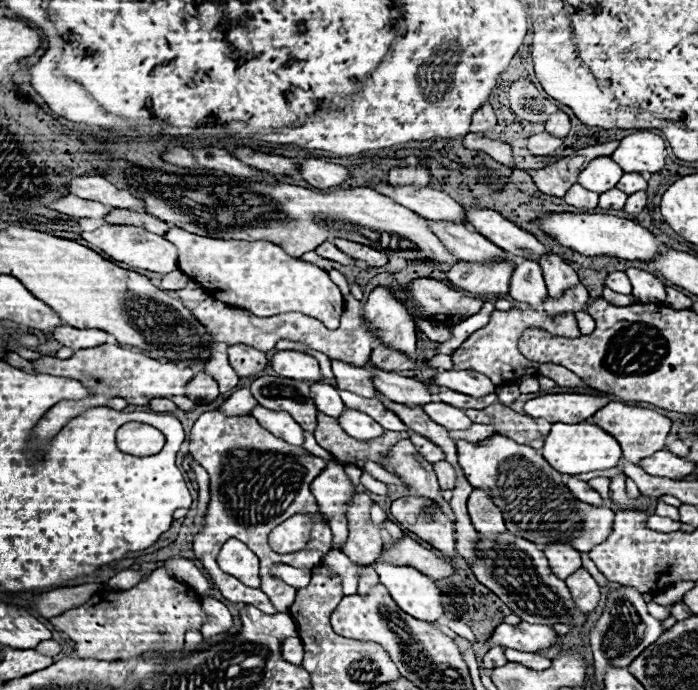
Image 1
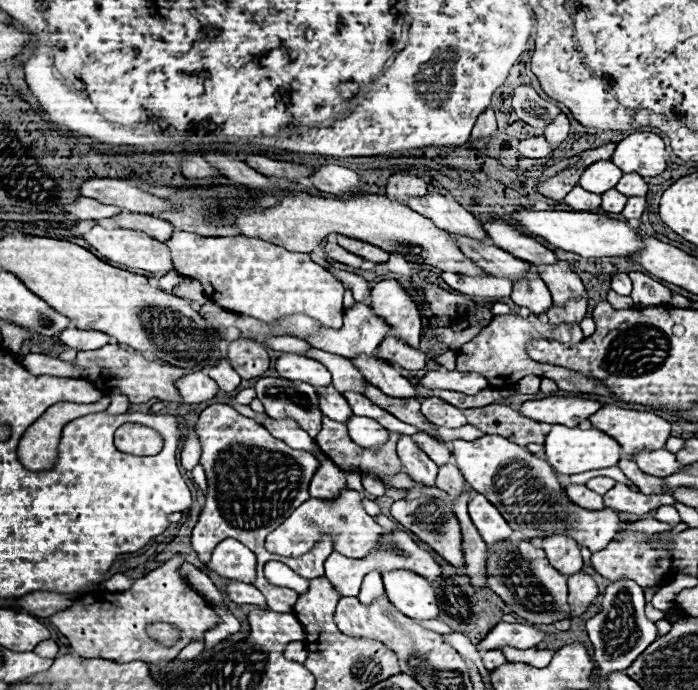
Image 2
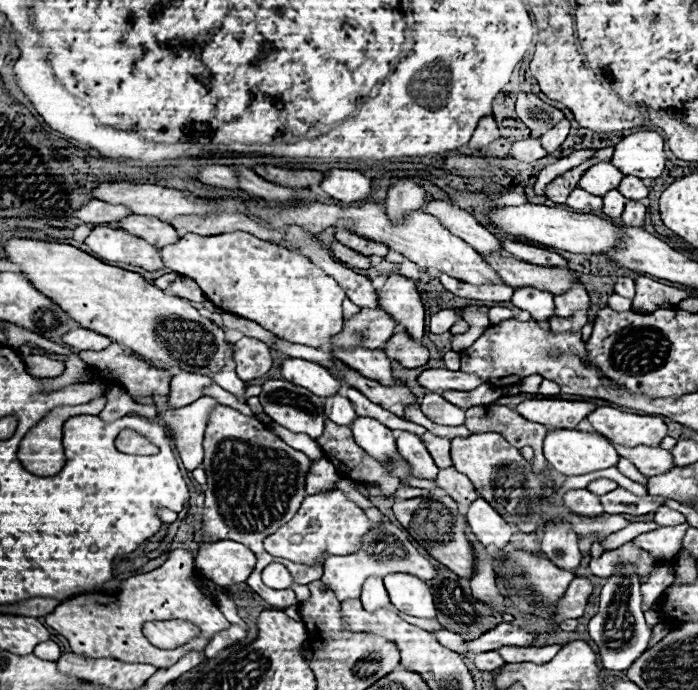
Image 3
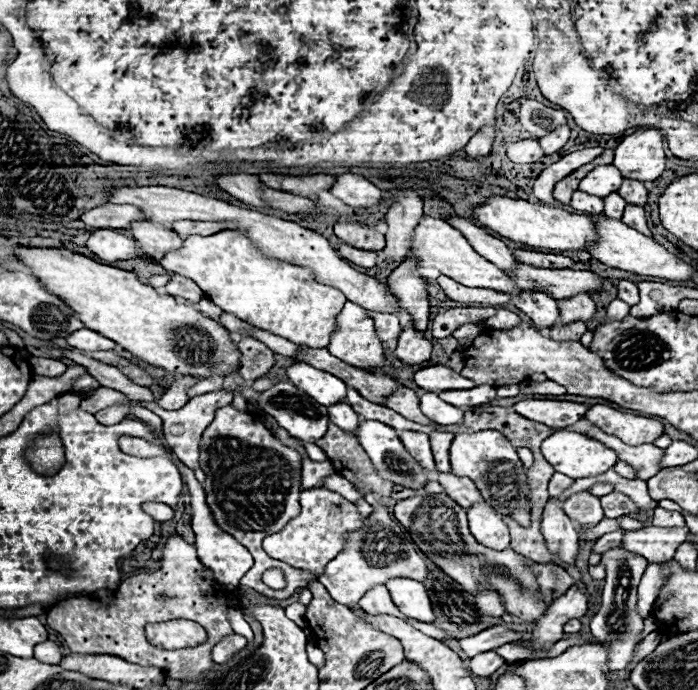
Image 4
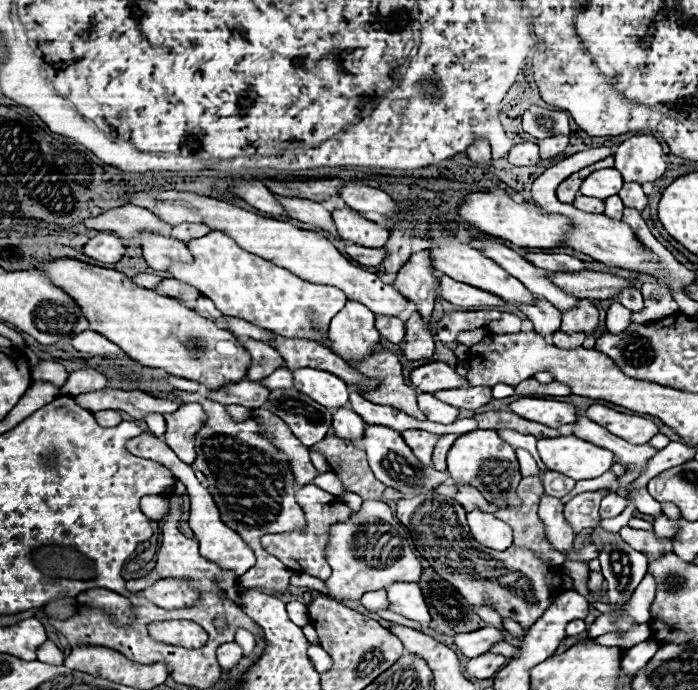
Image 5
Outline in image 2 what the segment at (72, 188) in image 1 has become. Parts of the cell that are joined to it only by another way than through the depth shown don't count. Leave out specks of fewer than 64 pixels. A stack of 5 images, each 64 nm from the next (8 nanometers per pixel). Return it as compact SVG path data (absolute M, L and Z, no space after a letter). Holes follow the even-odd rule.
M90 178L78 186L82 196L90 196L102 204L120 206L122 210L138 212L138 214L160 214L162 210L170 210L166 200L150 196L138 190L134 184L116 178Z

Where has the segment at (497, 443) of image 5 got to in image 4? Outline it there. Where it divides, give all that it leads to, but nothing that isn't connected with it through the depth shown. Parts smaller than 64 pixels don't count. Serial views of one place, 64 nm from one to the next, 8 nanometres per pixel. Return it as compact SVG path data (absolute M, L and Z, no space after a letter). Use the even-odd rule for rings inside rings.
M482 430L482 432L464 432L454 436L452 446L450 446L450 464L452 472L458 476L468 476L474 480L476 488L482 492L484 500L500 514L510 516L516 520L520 526L528 528L532 524L530 518L530 502L528 502L528 492L530 486L526 482L526 468L520 462L516 448L496 430ZM480 466L482 476L480 476Z

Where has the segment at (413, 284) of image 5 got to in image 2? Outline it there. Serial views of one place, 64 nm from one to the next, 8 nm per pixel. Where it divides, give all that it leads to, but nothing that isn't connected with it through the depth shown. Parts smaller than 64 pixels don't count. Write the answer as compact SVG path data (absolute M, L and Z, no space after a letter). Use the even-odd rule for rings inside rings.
M382 280L372 288L370 308L390 326L390 336L396 336L410 348L418 348L420 314L416 302L396 280Z

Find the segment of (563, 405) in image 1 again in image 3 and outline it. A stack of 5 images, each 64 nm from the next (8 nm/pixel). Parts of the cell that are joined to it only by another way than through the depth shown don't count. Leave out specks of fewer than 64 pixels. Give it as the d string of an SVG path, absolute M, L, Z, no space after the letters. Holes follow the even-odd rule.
M524 400L518 404L518 412L528 420L546 424L552 428L576 428L598 406L578 400Z

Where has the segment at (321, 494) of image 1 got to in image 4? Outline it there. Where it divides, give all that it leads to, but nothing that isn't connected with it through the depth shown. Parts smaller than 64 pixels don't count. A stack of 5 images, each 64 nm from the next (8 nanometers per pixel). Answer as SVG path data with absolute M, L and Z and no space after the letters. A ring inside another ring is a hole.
M304 454L304 466L302 466L302 488L304 490L322 486L324 478L328 478L332 474L334 474L334 468L332 468L332 464L328 460L310 462L310 458Z

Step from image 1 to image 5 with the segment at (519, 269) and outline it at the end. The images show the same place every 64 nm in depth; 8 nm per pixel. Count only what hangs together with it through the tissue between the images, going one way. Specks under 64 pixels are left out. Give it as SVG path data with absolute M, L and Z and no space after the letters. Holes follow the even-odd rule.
M536 298L530 304L520 304L520 310L534 322L534 330L544 338L550 338L556 330L560 330L560 312L546 298Z

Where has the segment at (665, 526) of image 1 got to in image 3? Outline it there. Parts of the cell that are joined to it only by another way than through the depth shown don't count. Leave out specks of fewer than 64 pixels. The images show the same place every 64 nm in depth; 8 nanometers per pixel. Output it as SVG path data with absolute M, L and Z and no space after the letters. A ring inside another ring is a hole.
M630 522L626 528L610 534L610 536L604 540L604 550L618 548L618 546L634 540L638 534L644 534L644 532L650 532L650 530L656 530L656 528L660 528L656 522Z

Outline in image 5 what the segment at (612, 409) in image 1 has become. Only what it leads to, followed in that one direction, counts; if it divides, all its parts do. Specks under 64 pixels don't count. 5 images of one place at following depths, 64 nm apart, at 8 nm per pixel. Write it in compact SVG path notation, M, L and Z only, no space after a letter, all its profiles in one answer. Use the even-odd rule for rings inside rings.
M602 404L590 406L584 414L586 414L586 418L594 420L596 424L602 424L602 428L606 428L608 432L622 436L622 440L626 440L630 444L646 444L660 432L654 420L622 414L608 406L602 406Z

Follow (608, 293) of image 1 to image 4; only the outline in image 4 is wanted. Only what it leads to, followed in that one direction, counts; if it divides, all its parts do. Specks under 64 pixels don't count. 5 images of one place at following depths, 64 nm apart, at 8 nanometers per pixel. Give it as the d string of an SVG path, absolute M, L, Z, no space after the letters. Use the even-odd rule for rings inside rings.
M614 298L614 300L608 304L606 310L608 310L608 316L610 316L612 320L622 320L622 318L630 312L630 306L622 300Z

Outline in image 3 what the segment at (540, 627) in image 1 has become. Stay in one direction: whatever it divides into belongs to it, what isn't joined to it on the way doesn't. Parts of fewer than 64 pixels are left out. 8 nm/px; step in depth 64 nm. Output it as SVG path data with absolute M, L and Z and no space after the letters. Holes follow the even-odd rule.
M502 622L496 628L484 632L478 640L468 642L468 650L478 654L478 652L486 652L486 648L502 648L502 646L532 646L536 640L534 632L528 632L520 626Z

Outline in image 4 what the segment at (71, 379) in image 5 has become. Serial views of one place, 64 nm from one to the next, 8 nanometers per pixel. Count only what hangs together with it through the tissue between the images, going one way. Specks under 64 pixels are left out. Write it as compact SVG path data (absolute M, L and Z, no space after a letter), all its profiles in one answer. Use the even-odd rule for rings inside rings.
M86 373L74 382L70 388L70 391L86 393L98 389L99 387L99 382L90 376L90 374Z

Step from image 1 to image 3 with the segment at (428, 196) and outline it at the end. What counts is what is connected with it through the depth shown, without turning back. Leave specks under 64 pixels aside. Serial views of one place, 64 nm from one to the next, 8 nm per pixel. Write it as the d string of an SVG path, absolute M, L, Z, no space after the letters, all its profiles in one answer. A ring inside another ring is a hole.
M450 198L448 200L428 200L426 204L422 204L420 212L426 212L438 218L438 222L444 228L454 232L464 242L468 242L476 252L488 254L492 250L502 250L498 238L490 230L486 230L472 214L458 208Z

